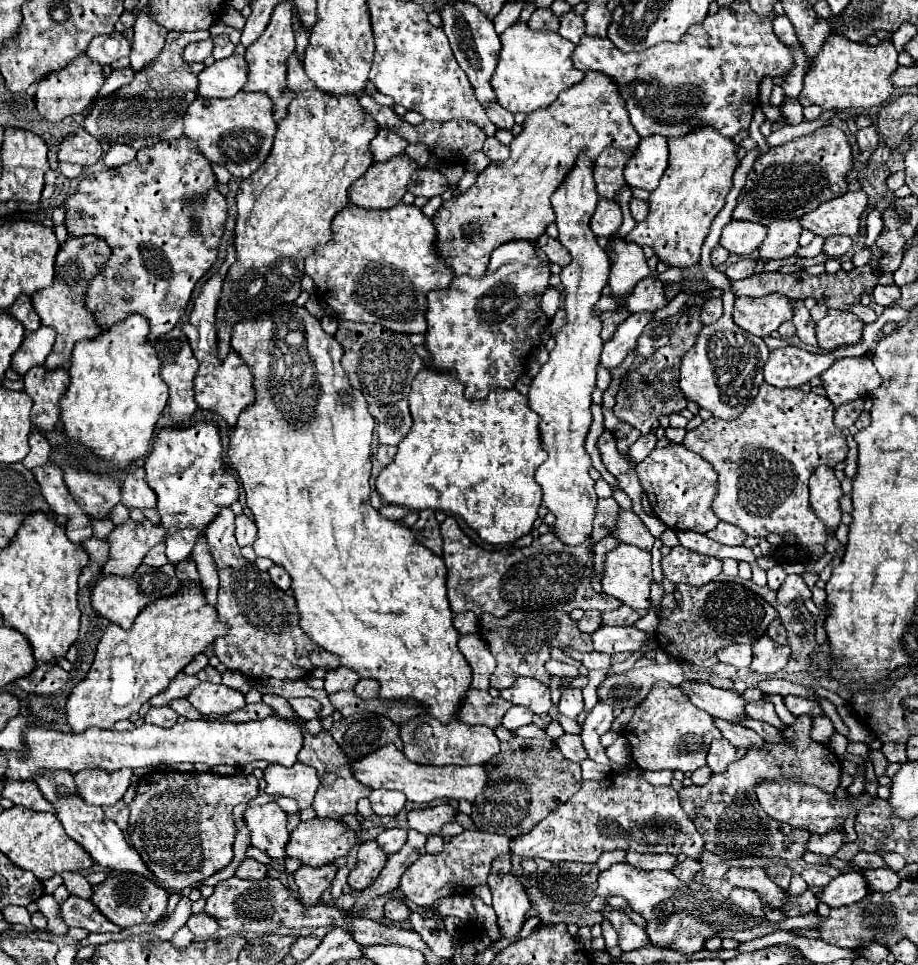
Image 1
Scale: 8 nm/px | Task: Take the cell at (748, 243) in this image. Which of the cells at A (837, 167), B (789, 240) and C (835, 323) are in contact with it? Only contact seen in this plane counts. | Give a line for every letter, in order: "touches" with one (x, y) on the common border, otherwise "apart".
A: touches (750, 221)
B: touches (765, 237)
C: apart

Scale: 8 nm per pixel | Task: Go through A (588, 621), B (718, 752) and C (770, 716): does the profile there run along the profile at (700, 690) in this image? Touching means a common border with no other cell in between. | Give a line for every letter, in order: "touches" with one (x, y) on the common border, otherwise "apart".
A: apart
B: apart
C: touches (745, 710)

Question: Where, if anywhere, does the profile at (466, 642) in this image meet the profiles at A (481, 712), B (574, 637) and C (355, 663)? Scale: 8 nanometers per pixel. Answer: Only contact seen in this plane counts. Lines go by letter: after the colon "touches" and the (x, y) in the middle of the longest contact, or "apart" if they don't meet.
A: touches (479, 689)
B: touches (491, 654)
C: touches (466, 659)

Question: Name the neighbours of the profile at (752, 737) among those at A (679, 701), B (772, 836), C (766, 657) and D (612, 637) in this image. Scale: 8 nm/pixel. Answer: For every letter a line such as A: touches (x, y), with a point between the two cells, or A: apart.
A: touches (718, 727)
B: touches (757, 747)
C: apart
D: apart

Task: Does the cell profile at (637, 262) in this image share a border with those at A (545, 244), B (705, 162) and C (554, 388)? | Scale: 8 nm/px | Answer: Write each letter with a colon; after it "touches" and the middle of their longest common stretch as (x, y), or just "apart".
A: apart
B: touches (632, 243)
C: touches (610, 267)

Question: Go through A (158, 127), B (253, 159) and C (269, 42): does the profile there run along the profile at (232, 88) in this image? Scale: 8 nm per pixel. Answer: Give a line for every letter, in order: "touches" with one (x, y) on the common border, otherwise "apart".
A: touches (197, 80)
B: touches (217, 97)
C: touches (246, 72)

